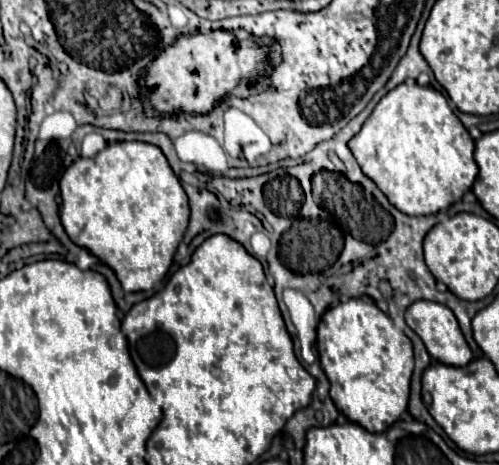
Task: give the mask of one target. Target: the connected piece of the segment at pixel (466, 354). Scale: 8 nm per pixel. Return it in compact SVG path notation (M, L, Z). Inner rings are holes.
M417 300L407 308L405 322L423 340L423 344L433 360L445 362L447 366L467 366L471 362L471 358L473 358L471 348L467 346L465 338L459 330L459 322L457 322L455 314L445 304L431 302L431 300Z

